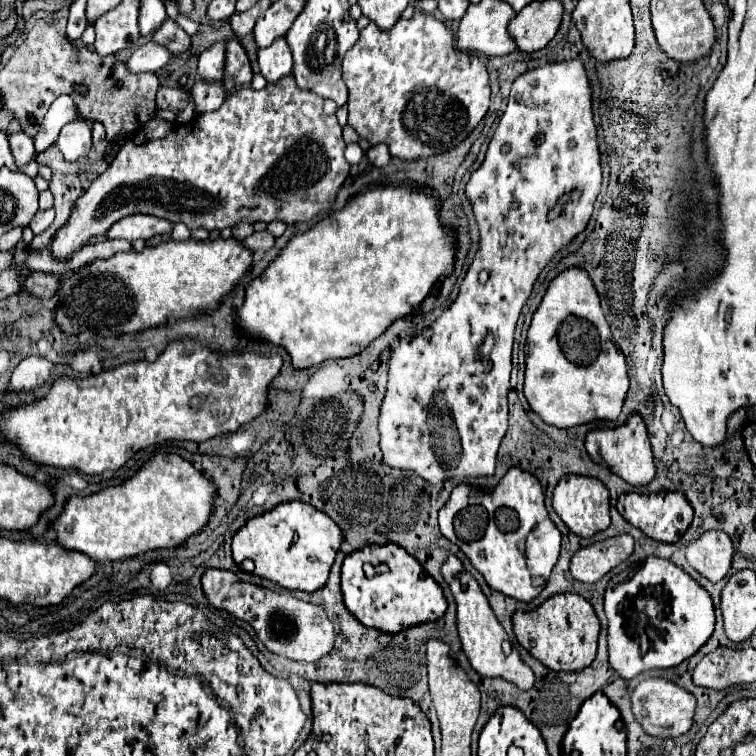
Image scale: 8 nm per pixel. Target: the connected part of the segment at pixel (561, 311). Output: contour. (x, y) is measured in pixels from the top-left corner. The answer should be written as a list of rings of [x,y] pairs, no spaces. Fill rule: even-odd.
[[[581,268],[561,272],[545,290],[539,308],[533,314],[527,332],[527,358],[525,358],[525,388],[523,394],[531,410],[547,424],[557,428],[571,428],[591,420],[617,420],[625,394],[629,390],[629,374],[623,352],[613,344],[611,330],[601,310],[599,296],[589,274]]]

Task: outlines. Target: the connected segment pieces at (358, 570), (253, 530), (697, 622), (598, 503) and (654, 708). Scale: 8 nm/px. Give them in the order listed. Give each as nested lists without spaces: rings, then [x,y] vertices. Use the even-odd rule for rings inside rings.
[[[397,544],[365,546],[355,554],[349,554],[343,562],[341,590],[347,610],[363,626],[375,628],[383,634],[397,634],[411,628],[413,624],[439,620],[447,610],[447,600],[441,586],[431,576],[427,576],[427,572],[423,572],[423,566]],[[365,562],[371,562],[373,566],[385,562],[389,566],[389,572],[383,574],[385,580],[367,580],[363,574]]]
[[[283,502],[283,504],[275,506],[273,510],[247,520],[247,524],[233,536],[233,560],[241,566],[243,560],[249,558],[249,560],[253,560],[255,574],[259,578],[277,582],[291,590],[315,592],[327,584],[335,554],[337,554],[341,542],[343,542],[341,528],[325,512],[319,512],[317,508],[313,508],[311,504],[305,504],[305,502]]]
[[[647,558],[631,578],[613,578],[605,590],[609,622],[609,664],[623,678],[653,668],[675,668],[713,634],[713,602],[687,572],[665,558]]]
[[[577,474],[563,476],[553,490],[553,508],[559,514],[559,518],[567,524],[567,528],[577,536],[589,538],[611,524],[609,492],[601,480],[595,480],[591,476],[577,476]]]
[[[649,678],[643,680],[639,686],[635,686],[631,692],[631,704],[633,704],[635,720],[643,726],[643,730],[649,736],[657,736],[657,738],[681,736],[693,724],[695,696],[665,678]]]

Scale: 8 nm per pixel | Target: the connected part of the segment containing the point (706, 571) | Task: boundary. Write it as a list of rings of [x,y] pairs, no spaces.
[[[705,532],[687,546],[687,562],[707,580],[719,582],[727,576],[733,558],[733,544],[725,532]]]

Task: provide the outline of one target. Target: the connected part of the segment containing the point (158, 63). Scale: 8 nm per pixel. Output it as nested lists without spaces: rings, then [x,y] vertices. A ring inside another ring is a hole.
[[[155,42],[141,44],[127,62],[129,72],[159,72],[171,60],[171,52]]]

